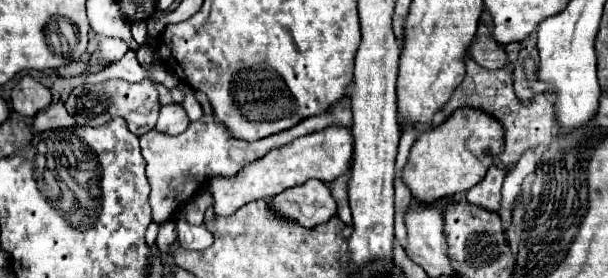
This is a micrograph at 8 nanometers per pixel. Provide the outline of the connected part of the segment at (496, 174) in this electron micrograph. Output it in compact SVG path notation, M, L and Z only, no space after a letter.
M491 167L481 183L477 183L473 189L465 193L465 199L477 207L489 209L489 211L499 211L501 205L501 183L505 179L507 171L501 171L499 167Z

